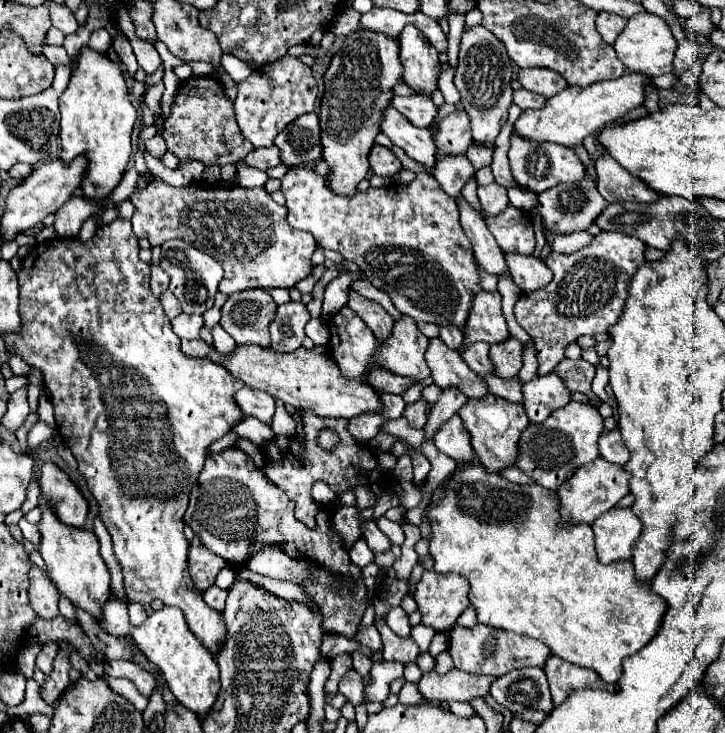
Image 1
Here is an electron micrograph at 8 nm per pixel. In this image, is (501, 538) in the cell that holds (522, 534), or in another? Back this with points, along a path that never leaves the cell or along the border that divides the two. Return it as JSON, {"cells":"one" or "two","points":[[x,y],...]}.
{"cells":"one","points":[[513,524]]}

